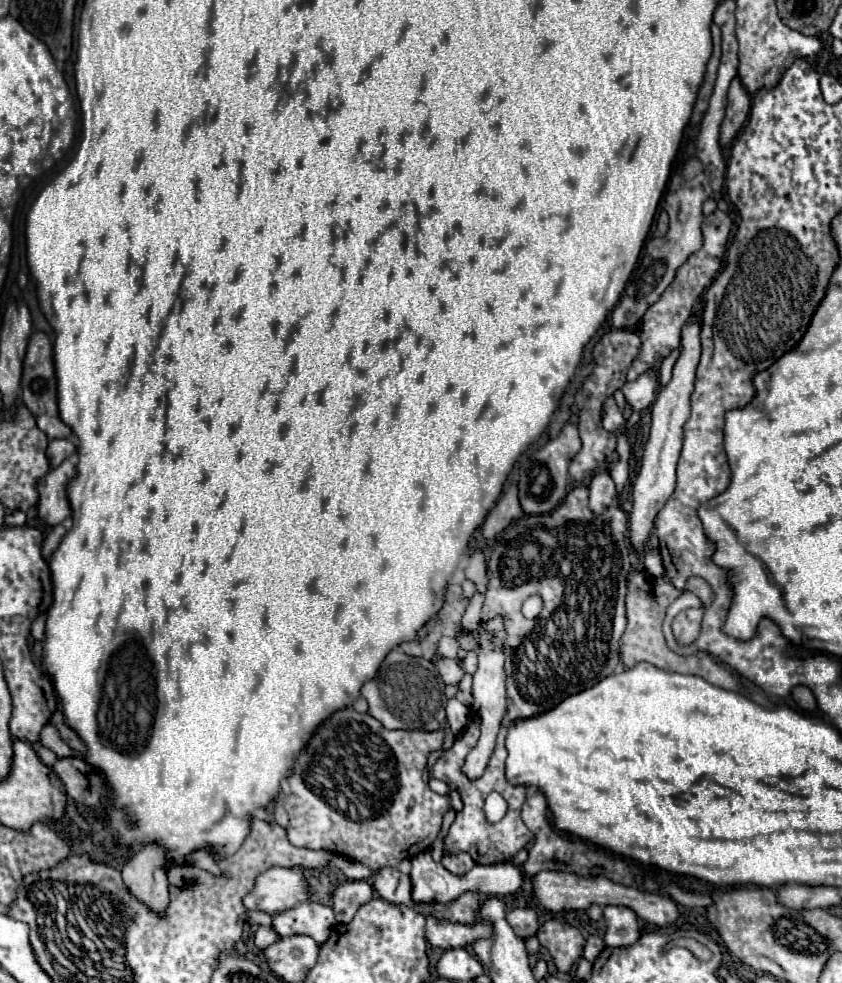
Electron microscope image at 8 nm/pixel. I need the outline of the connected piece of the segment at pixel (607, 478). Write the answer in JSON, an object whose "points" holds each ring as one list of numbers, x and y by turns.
{"points":[[609,470,595,472,589,484,589,508,595,514,605,512,615,502,615,482,609,474]]}

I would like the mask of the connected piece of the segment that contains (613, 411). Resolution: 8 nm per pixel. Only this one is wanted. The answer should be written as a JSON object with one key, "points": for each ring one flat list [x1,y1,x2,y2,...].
{"points":[[607,398,607,400,605,400,603,412,605,412,605,416,603,416,603,428,609,430,609,432,615,432,615,430,625,422,625,418,623,418,623,414,619,412,619,408,617,408,617,404,615,404,613,398]]}

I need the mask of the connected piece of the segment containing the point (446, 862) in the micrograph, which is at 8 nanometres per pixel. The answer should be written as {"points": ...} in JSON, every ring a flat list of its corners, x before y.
{"points":[[443,852,443,858,441,858,441,864,453,872,453,874,463,874,467,870,471,870,475,866,473,858,467,854,467,852,459,852,457,856,449,856,449,852]]}

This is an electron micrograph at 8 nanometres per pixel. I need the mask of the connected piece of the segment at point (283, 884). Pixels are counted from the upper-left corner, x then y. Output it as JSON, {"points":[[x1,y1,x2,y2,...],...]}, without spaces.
{"points":[[269,868,257,876,253,892,245,896,245,908,275,914,309,900,305,878,297,870]]}

